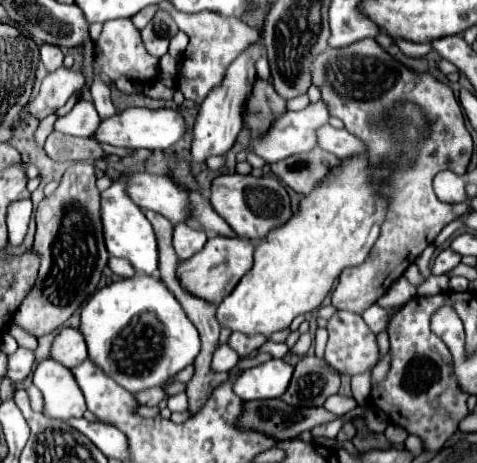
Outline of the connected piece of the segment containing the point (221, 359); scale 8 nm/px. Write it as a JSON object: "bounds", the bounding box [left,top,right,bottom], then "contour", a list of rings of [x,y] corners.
{"bounds":[211,345,239,373],"contour":[[[221,345],[219,349],[215,349],[213,353],[213,361],[211,361],[211,371],[215,373],[221,373],[221,371],[229,371],[237,365],[239,357],[237,353],[233,353],[227,345]]]}

